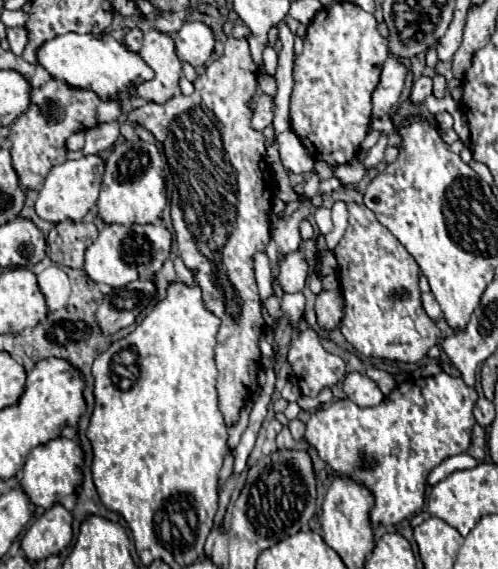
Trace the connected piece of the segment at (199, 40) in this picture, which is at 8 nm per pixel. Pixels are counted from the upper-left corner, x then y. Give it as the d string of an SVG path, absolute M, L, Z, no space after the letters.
M185 22L173 40L177 58L189 62L191 66L205 64L215 46L213 32L203 22Z

